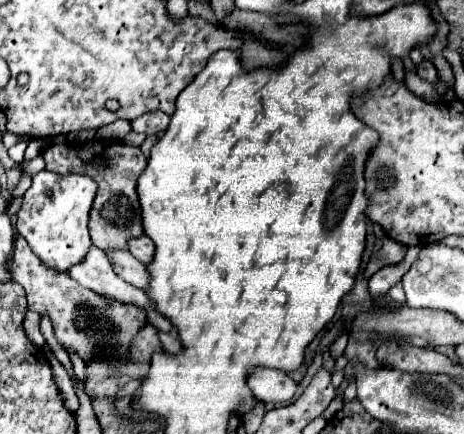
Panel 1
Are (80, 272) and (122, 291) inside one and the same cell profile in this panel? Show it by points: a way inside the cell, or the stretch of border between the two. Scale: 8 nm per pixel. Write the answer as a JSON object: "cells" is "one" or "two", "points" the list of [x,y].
{"cells":"one","points":[[100,284]]}

